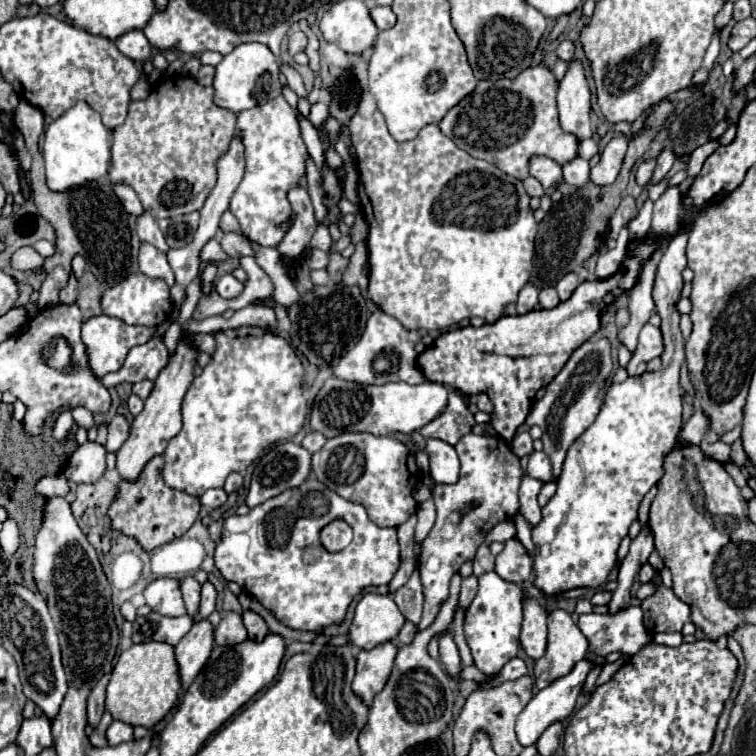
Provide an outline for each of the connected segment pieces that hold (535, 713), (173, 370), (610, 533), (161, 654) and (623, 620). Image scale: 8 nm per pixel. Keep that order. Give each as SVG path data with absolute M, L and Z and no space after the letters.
M588 658L576 662L574 668L572 668L572 672L568 672L568 676L560 676L560 680L554 680L552 684L548 684L548 688L540 690L540 692L528 702L528 706L520 712L520 716L518 716L518 720L516 720L516 734L518 734L518 740L520 740L522 746L534 744L534 742L540 738L540 734L542 734L552 722L556 722L556 720L566 720L566 718L572 714L574 704L576 704L576 698L578 698L578 694L582 692L582 684L584 684L586 674L590 672L590 668L592 668L592 660L588 660Z
M182 330L182 338L178 338L176 352L170 356L168 364L158 374L158 378L154 382L154 388L152 388L152 394L146 398L144 410L134 418L132 428L130 428L130 436L116 454L116 470L126 480L134 480L152 456L162 454L166 450L168 442L182 428L180 406L182 406L182 398L184 398L186 390L190 388L190 384L194 380L194 368L196 368L196 356L198 356L194 342L186 338L188 334L190 334L188 330Z
M688 232L674 236L664 248L664 256L656 270L654 302L661 318L664 342L664 362L658 372L644 372L642 376L630 376L620 384L610 384L604 404L596 422L568 448L562 474L558 478L558 490L552 500L542 508L542 522L532 528L532 540L536 544L534 558L534 584L542 592L564 592L574 586L598 588L606 582L610 570L616 566L616 550L634 520L638 520L638 506L644 494L660 480L662 460L672 450L676 434L682 428L682 394L680 394L680 366L684 362L684 338L678 322L680 314L676 302L682 292L682 270L686 268L686 242Z
M164 642L132 644L118 658L112 670L112 680L106 690L106 710L112 712L114 720L128 722L132 726L154 728L164 722L176 706L182 692L180 670L174 656L174 646Z
M628 606L628 608L622 608L616 614L610 614L610 612L606 612L606 614L594 614L594 612L582 614L580 620L578 620L578 628L582 630L582 634L588 640L588 650L594 652L596 656L604 656L604 658L612 652L620 652L624 656L634 656L646 644L652 642L652 636L644 628L640 606Z

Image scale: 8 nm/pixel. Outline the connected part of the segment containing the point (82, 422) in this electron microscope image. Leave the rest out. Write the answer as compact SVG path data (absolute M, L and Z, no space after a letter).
M74 408L74 410L72 410L72 418L74 418L74 424L76 424L76 426L86 428L86 430L90 430L90 428L96 424L94 414L88 412L86 408Z

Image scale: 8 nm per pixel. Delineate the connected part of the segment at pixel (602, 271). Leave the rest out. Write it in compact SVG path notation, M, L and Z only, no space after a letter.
M624 226L618 234L618 240L616 240L616 248L608 250L606 254L598 256L598 264L596 264L596 278L608 278L612 276L618 266L620 266L620 260L624 258L624 252L626 252L626 244L628 244L628 226Z

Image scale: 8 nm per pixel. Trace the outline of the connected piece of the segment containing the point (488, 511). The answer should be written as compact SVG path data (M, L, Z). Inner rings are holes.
M466 434L458 440L456 452L460 458L460 478L456 484L438 484L432 492L436 504L436 522L428 538L422 542L420 582L424 588L424 614L418 630L428 628L442 602L448 598L452 576L468 560L476 558L476 550L484 544L488 532L518 514L518 486L524 476L520 458L510 450L502 436Z

